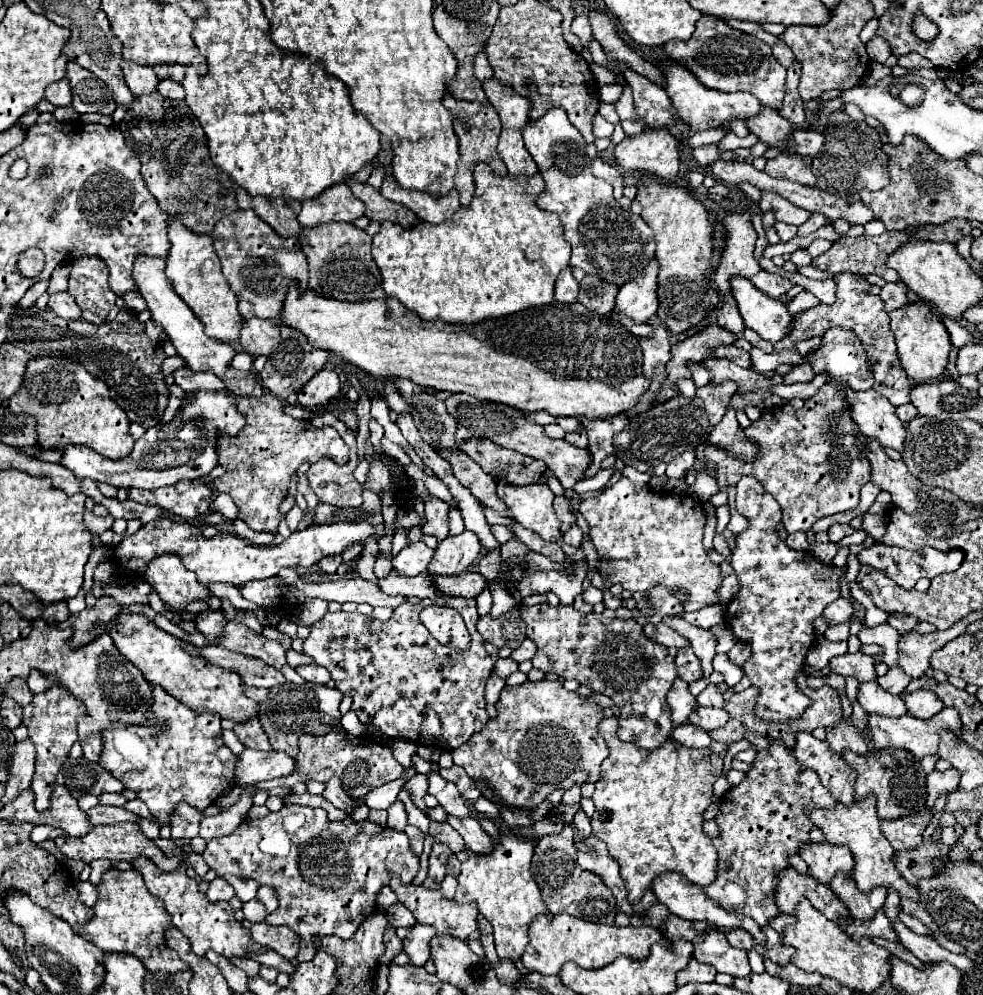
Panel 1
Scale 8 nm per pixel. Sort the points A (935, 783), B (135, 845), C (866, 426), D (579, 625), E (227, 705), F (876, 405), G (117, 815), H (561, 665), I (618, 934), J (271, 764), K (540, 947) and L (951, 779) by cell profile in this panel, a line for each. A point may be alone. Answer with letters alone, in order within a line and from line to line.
A L
B
C F
D H
E
G
I K
J

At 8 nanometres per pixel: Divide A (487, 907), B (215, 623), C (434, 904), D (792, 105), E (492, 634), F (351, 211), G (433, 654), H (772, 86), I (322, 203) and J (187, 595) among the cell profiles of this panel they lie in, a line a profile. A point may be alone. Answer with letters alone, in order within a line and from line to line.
A
B
C
D
E
F I
G
H
J

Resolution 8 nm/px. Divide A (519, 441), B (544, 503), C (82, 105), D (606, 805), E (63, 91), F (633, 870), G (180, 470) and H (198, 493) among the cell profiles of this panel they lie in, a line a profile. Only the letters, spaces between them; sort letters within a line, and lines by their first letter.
A
B
C
D F
E
G
H

